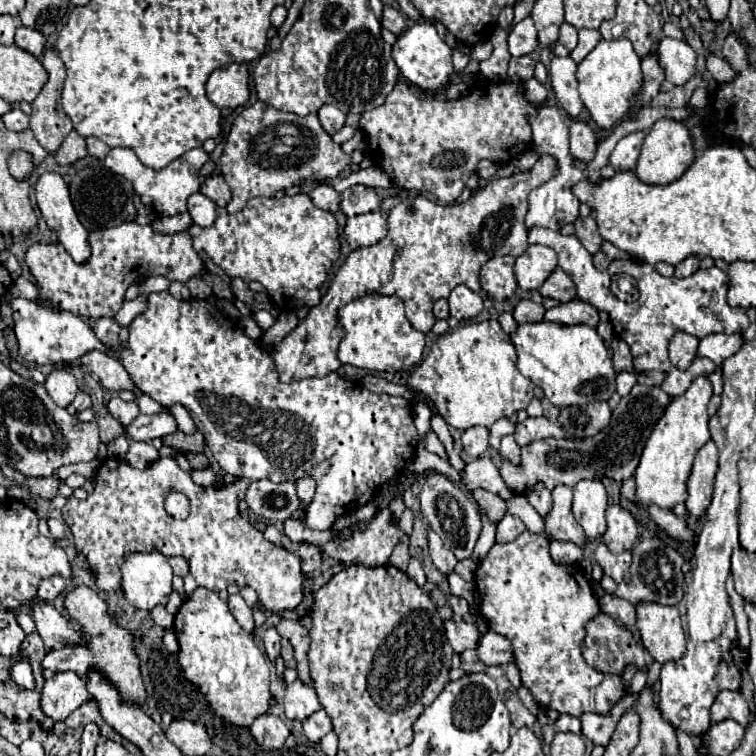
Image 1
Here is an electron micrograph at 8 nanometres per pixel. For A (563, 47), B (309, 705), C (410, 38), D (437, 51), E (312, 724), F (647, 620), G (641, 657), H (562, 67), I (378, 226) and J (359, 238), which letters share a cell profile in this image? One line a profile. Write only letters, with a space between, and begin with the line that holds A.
A
B
C D
E
F
G
H
I J

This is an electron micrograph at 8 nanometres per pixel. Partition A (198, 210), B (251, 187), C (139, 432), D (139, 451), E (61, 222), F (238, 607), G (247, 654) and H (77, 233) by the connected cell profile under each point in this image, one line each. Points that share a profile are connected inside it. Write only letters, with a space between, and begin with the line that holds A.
A
B
C
D
E H
F
G

